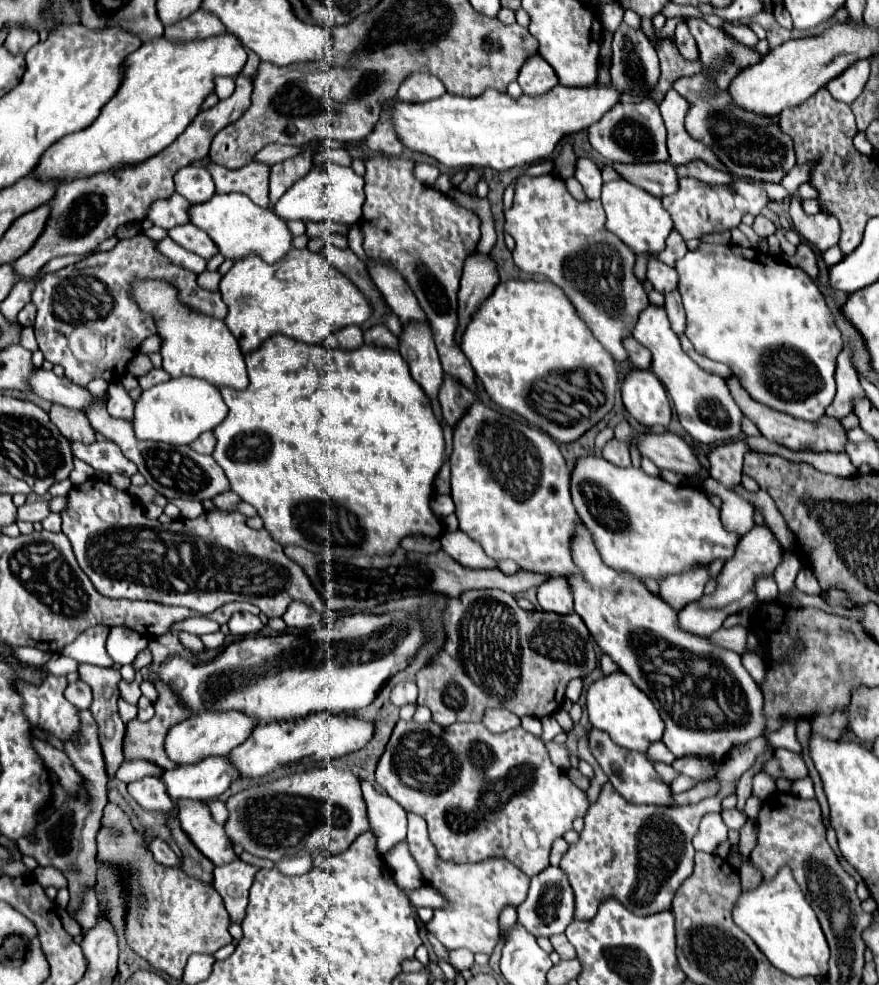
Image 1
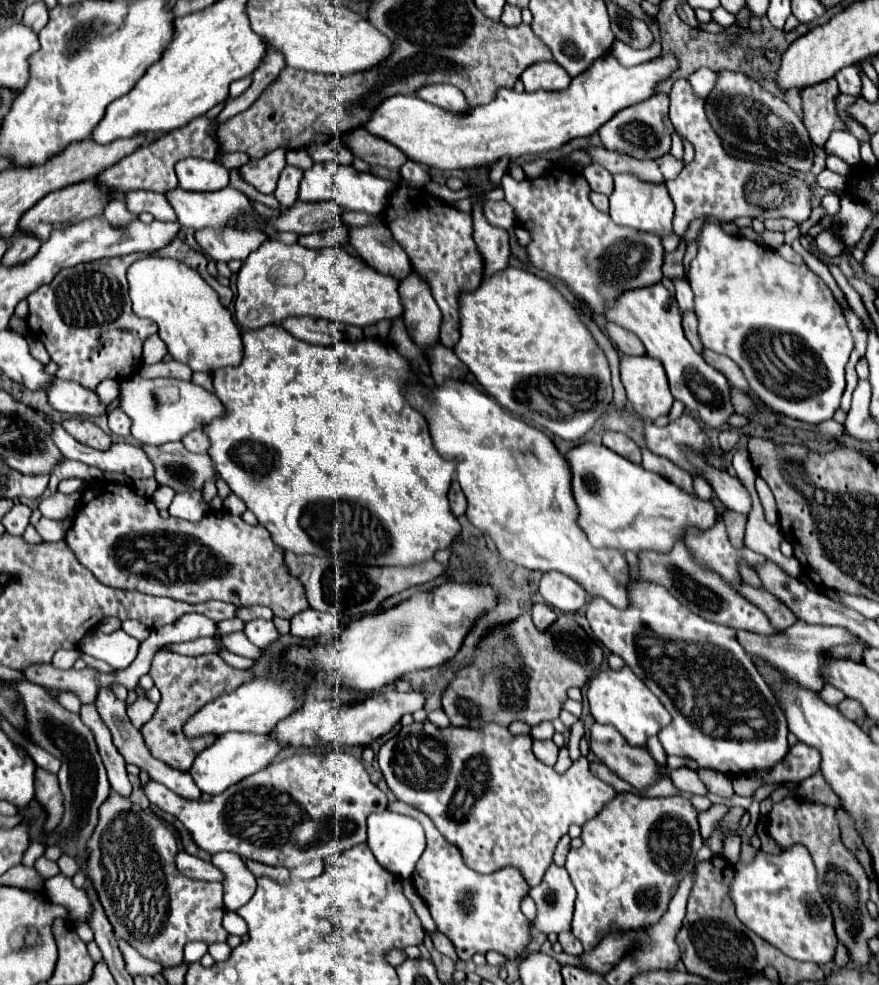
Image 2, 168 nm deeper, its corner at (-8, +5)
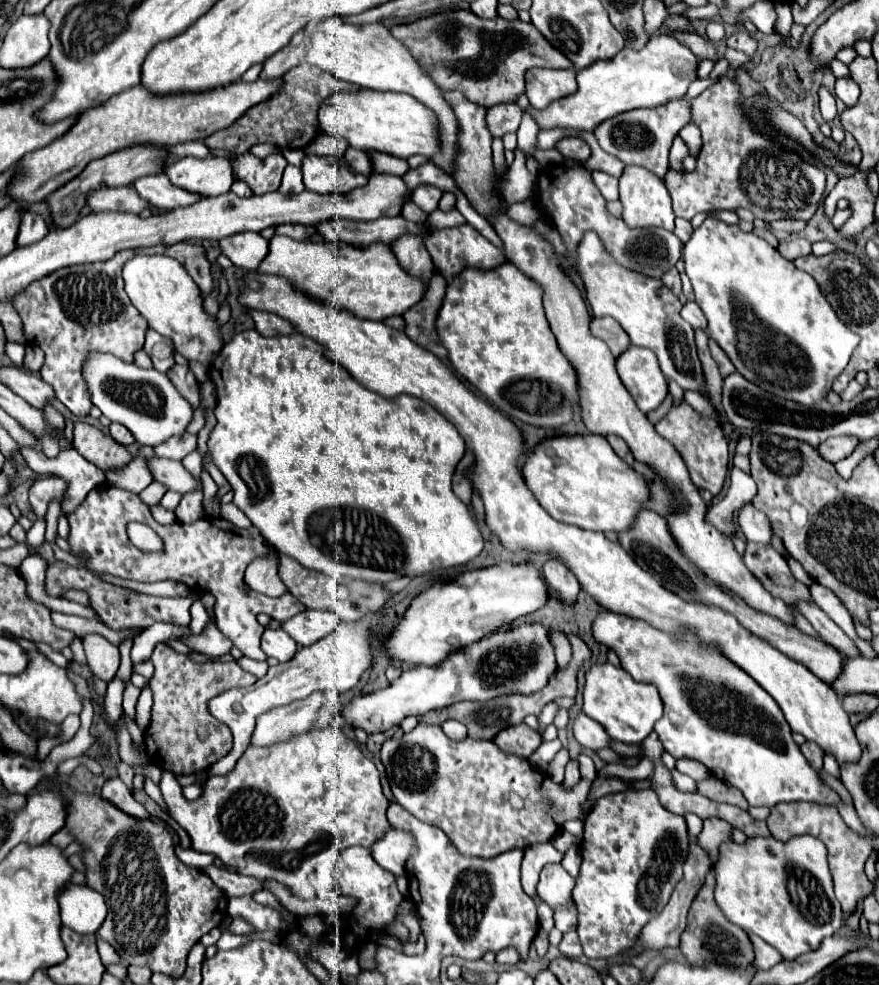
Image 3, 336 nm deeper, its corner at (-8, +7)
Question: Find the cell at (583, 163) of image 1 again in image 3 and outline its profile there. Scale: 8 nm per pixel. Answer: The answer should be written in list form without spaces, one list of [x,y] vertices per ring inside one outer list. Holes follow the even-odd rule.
[[[593,171],[591,173],[593,177],[593,183],[597,185],[597,189],[601,191],[601,195],[607,199],[607,201],[615,201],[619,197],[619,191],[617,191],[617,179],[603,173],[603,171]]]

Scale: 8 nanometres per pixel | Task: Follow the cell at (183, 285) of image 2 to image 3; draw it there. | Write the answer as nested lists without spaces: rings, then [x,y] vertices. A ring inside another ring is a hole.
[[[137,255],[125,263],[123,279],[131,303],[147,319],[151,329],[171,339],[175,351],[187,361],[197,361],[205,367],[213,363],[223,347],[221,325],[217,323],[217,317],[205,311],[199,287],[183,265],[167,255]]]

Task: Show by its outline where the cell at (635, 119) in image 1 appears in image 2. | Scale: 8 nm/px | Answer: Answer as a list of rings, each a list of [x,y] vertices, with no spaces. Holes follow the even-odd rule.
[[[655,93],[651,101],[643,101],[643,105],[631,105],[631,109],[623,109],[619,117],[613,117],[599,129],[601,143],[617,153],[625,153],[635,159],[657,159],[669,153],[671,149],[671,133],[675,131],[667,117],[669,97],[665,93]]]

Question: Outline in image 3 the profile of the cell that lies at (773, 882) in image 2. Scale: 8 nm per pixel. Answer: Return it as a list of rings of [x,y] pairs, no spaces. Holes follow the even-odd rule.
[[[799,835],[787,843],[773,837],[753,837],[743,845],[725,843],[713,869],[717,877],[715,901],[725,917],[773,945],[783,959],[819,949],[819,943],[837,935],[843,925],[827,867],[827,849],[811,835]]]

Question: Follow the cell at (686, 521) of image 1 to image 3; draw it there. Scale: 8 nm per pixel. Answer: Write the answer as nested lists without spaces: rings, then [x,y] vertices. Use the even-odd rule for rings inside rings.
[[[563,435],[555,439],[545,439],[527,457],[523,465],[523,477],[535,499],[547,509],[551,517],[587,531],[629,531],[635,525],[639,511],[645,509],[645,503],[649,501],[649,487],[645,483],[645,477],[629,467],[625,461],[621,461],[603,435]]]

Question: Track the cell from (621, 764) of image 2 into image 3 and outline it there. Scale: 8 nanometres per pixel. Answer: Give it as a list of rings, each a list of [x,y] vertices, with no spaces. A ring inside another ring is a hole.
[[[579,715],[573,723],[573,733],[575,733],[575,739],[591,749],[591,751],[599,751],[599,749],[605,749],[605,747],[611,747],[611,737],[603,731],[603,727],[599,727],[599,723],[595,723],[591,717],[587,715]]]

